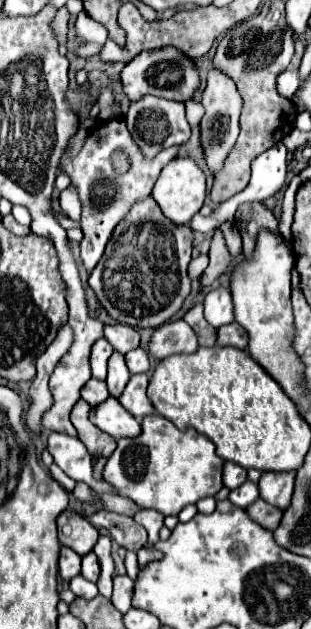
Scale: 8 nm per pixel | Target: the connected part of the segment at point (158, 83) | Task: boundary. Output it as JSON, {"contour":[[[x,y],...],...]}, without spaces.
{"contour":[[[162,47],[162,49],[152,49],[152,51],[142,51],[136,55],[120,73],[124,93],[128,95],[130,101],[140,99],[142,95],[156,95],[172,101],[188,101],[192,99],[194,91],[200,85],[198,79],[198,69],[192,59],[188,59],[184,53],[180,53],[174,47]]]}

